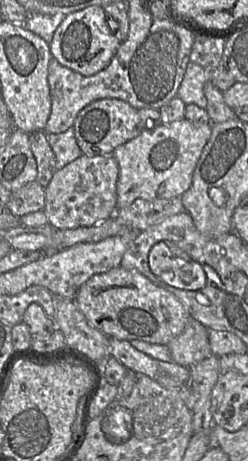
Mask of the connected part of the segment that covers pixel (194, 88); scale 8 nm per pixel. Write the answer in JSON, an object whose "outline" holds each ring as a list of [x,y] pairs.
{"outline":[[[189,61],[176,96],[186,105],[196,104],[200,108],[206,109],[207,100],[203,87],[207,81],[213,80],[215,70],[216,69],[203,68]]]}

